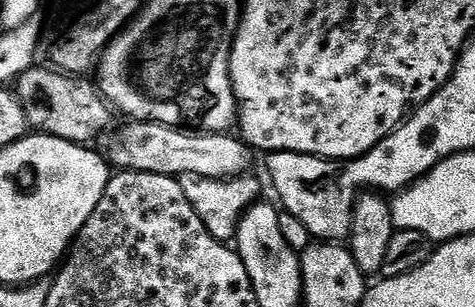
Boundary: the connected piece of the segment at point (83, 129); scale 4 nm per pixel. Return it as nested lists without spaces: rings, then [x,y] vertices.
[[[35,67],[24,71],[18,76],[16,82],[16,92],[26,112],[29,128],[38,133],[46,133],[49,137],[59,137],[65,141],[72,141],[75,145],[89,146],[91,143],[94,143],[90,141],[96,140],[110,125],[112,109],[106,98],[98,92],[93,80],[82,81],[86,79],[79,79],[74,75],[60,73],[53,67],[45,68]]]

